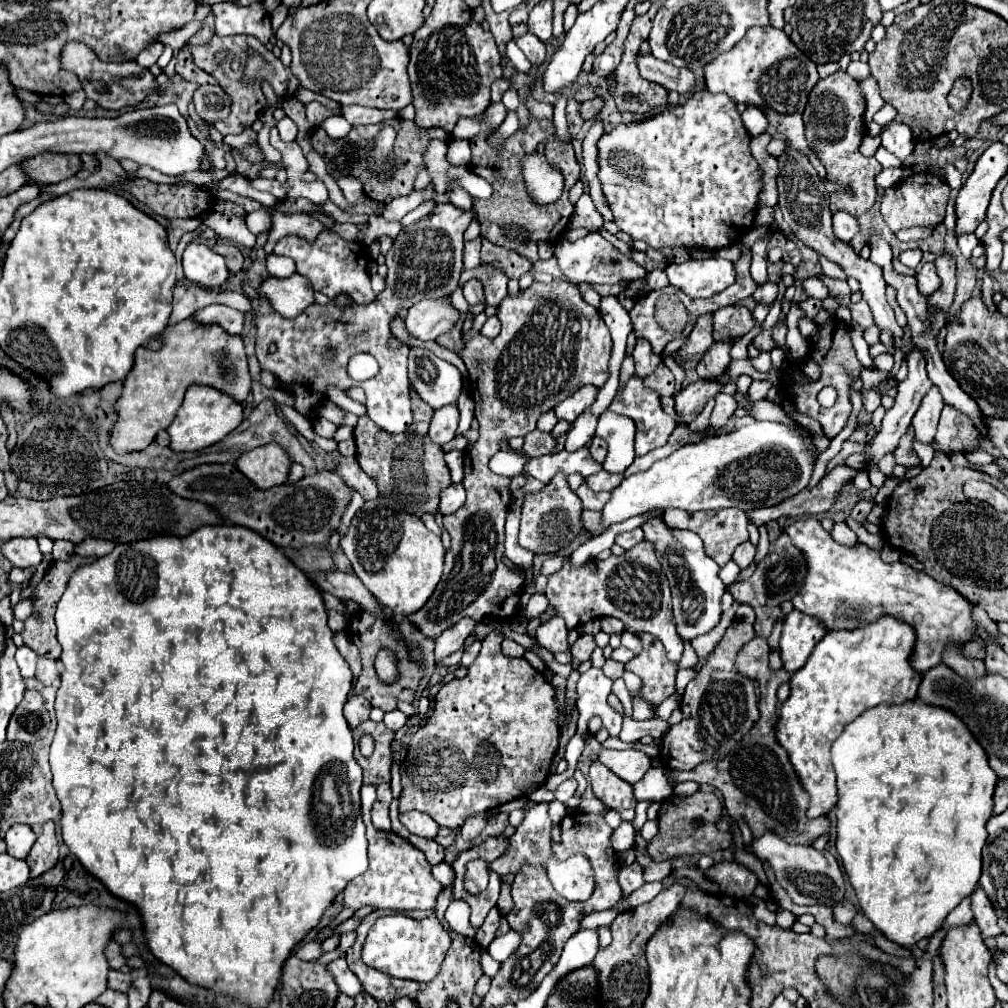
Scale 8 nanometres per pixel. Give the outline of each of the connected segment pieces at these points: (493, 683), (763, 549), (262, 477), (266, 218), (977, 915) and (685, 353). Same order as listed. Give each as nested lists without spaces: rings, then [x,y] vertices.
[[[500,629],[488,633],[466,677],[454,679],[438,691],[434,715],[414,733],[400,763],[400,813],[416,809],[428,813],[440,827],[458,829],[468,817],[500,807],[506,801],[526,797],[546,783],[560,739],[556,689],[544,673],[536,671],[524,657],[504,657],[501,651],[504,639]]]
[[[765,525],[760,526],[758,529],[760,537],[757,545],[757,553],[754,558],[754,562],[756,564],[760,563],[760,561],[762,561],[762,559],[764,559],[764,557],[768,554],[770,546],[769,537]]]
[[[266,443],[242,453],[236,467],[260,489],[282,485],[288,479],[292,459],[278,443]]]
[[[252,211],[246,217],[246,225],[254,235],[258,235],[260,231],[272,227],[272,217],[270,217],[268,211]]]
[[[980,887],[970,895],[970,905],[972,905],[972,913],[974,913],[974,923],[980,927],[984,939],[986,937],[996,937],[996,935],[1002,933],[996,925],[998,917],[992,909],[992,903]]]
[[[712,313],[698,317],[698,321],[696,321],[696,325],[694,325],[690,337],[688,337],[688,345],[678,349],[676,355],[674,355],[678,361],[684,361],[684,359],[694,357],[694,355],[702,355],[712,345],[712,341],[714,341],[712,339],[712,331],[714,331],[712,319],[714,319]]]

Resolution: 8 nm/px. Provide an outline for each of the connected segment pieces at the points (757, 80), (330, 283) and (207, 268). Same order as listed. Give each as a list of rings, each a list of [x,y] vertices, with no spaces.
[[[770,25],[750,29],[750,33],[746,33],[746,37],[730,53],[722,53],[722,57],[716,57],[710,65],[706,65],[704,77],[710,93],[726,93],[736,103],[756,105],[764,109],[768,123],[778,133],[782,133],[794,149],[806,153],[810,161],[814,161],[818,175],[826,181],[826,173],[818,157],[808,149],[802,123],[806,97],[820,79],[818,69],[816,63],[810,61],[782,29],[774,29]]]
[[[322,231],[316,237],[316,241],[312,241],[312,243],[302,239],[302,237],[290,235],[290,237],[282,237],[276,243],[274,253],[294,259],[296,271],[300,275],[304,275],[306,279],[310,279],[314,291],[320,291],[328,297],[346,293],[358,305],[368,305],[376,299],[376,293],[370,287],[370,273],[368,273],[370,257],[366,253],[366,247],[358,241],[344,241],[344,239],[336,237],[332,231]]]
[[[192,241],[182,255],[184,275],[208,289],[222,289],[228,283],[230,269],[224,259],[208,245]]]

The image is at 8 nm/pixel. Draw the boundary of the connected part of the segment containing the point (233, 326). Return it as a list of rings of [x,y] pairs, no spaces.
[[[208,305],[192,313],[192,319],[196,323],[216,323],[222,325],[232,335],[244,333],[244,313],[236,311],[226,305]]]

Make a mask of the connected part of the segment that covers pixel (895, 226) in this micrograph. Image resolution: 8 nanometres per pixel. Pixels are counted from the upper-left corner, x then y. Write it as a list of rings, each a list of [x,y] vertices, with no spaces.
[[[930,173],[912,175],[886,191],[886,195],[882,197],[880,209],[882,209],[886,225],[894,233],[898,233],[900,229],[910,229],[910,227],[934,227],[944,219],[948,195],[950,195],[950,187],[942,179]]]

